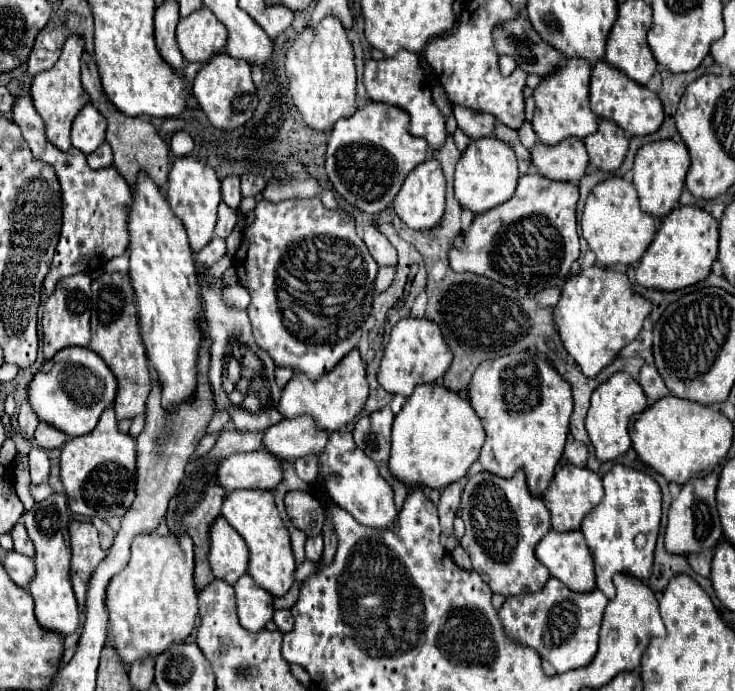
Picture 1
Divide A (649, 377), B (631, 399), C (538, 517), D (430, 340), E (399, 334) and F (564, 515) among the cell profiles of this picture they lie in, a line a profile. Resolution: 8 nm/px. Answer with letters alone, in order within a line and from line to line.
A
B
C
D E
F

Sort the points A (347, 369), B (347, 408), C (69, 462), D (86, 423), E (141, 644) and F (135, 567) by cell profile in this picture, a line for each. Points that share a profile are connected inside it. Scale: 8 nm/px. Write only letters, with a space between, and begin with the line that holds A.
A B
C
D
E F

